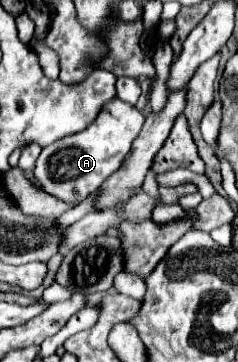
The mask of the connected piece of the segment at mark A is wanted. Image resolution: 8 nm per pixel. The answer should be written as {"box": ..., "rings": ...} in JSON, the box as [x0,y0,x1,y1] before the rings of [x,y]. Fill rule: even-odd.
{"box":[33,98,145,204],"rings":[[[115,98],[101,110],[99,118],[87,130],[45,146],[35,162],[33,176],[47,194],[79,204],[121,166],[123,158],[131,150],[131,142],[137,138],[143,126],[143,120],[145,116],[135,106]]]}

